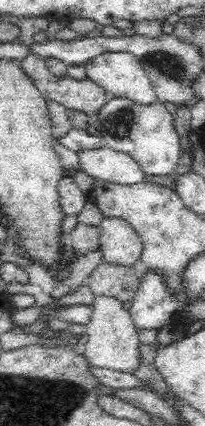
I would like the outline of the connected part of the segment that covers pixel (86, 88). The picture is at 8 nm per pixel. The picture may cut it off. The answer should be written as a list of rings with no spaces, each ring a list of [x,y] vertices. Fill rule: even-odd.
[[[32,51],[17,63],[47,101],[57,101],[67,110],[82,111],[89,116],[96,114],[110,98],[102,87],[88,77],[74,80],[69,76],[60,78],[53,75],[46,67],[44,59]]]

